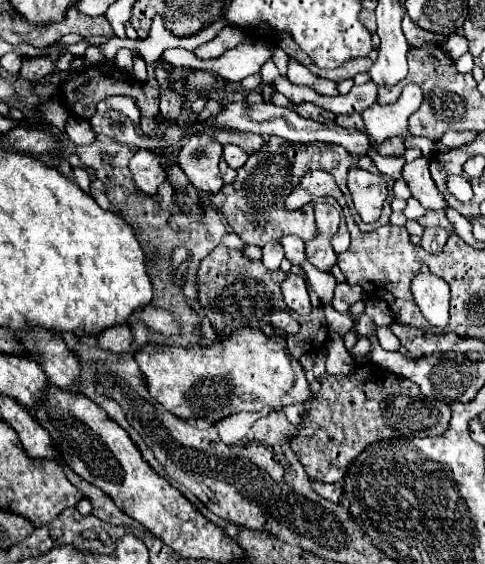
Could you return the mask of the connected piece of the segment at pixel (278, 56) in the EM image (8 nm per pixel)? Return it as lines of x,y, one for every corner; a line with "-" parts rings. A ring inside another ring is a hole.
276,47
271,58
277,66
280,74
286,76
289,60
288,55
281,48

